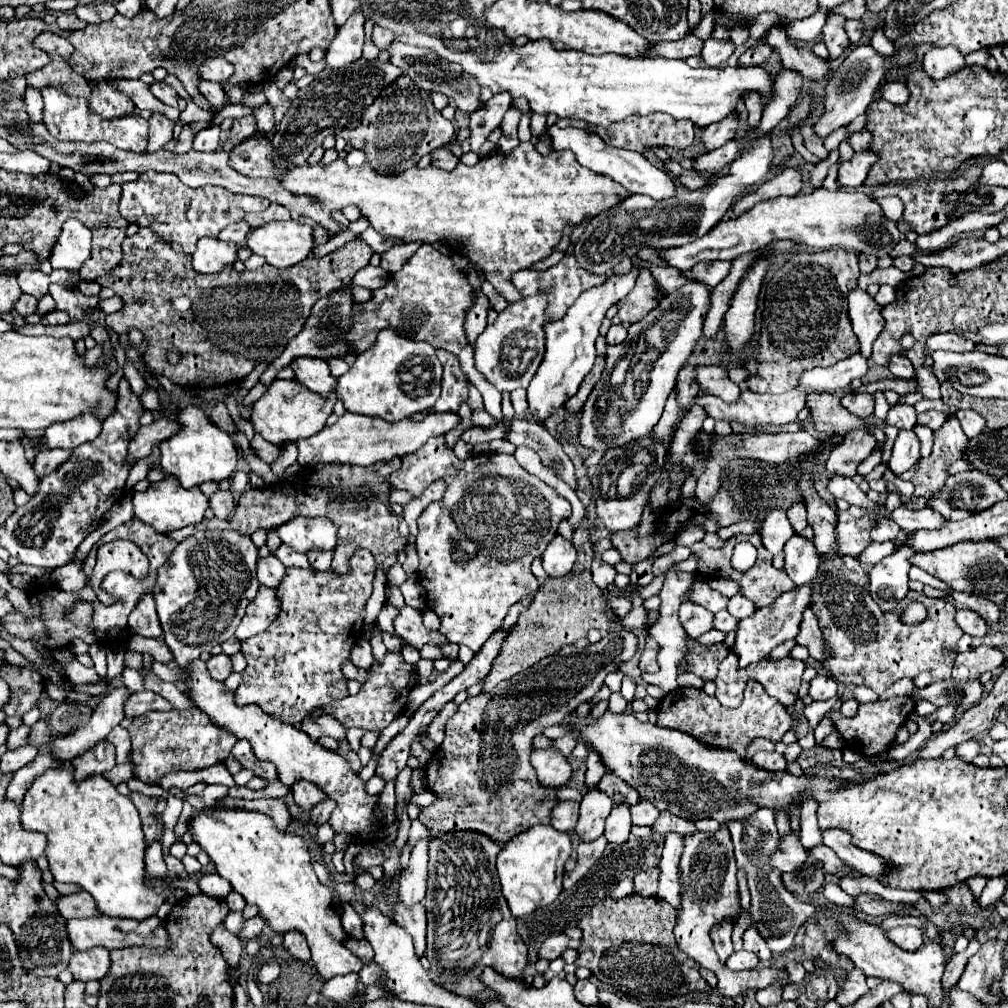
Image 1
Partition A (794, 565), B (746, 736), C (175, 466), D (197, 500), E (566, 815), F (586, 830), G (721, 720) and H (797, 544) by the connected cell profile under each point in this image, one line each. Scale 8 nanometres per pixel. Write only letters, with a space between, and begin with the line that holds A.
A H
B G
C
D
E
F

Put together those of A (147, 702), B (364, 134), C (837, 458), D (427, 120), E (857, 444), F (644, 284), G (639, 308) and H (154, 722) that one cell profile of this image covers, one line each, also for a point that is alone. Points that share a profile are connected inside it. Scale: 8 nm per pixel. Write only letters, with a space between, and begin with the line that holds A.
A
B D
C E
F G
H

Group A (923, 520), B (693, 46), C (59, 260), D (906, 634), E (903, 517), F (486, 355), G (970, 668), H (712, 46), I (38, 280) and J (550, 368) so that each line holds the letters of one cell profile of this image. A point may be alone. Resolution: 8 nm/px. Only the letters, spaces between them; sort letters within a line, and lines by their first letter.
A E
B
C
D
F
G
H
I
J

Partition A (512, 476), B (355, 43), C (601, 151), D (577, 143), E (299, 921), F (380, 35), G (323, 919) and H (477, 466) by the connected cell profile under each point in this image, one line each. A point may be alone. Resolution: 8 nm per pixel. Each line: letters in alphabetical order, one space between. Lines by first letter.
A H
B
C D
E G
F

